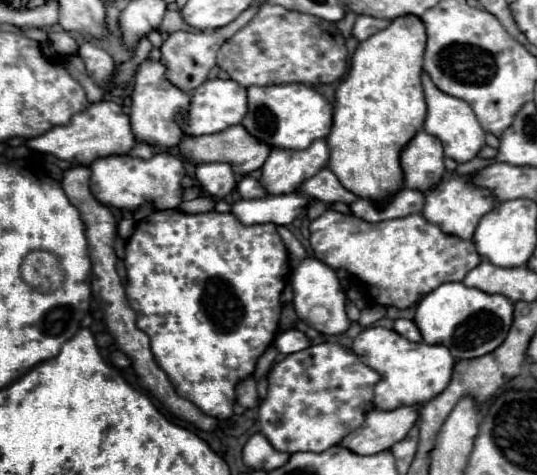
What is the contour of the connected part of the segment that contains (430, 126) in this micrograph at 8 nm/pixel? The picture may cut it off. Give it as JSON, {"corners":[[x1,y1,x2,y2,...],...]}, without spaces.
{"corners":[[426,73,422,75,422,85,424,85,424,95,426,95,426,105,428,105,428,115,426,115,426,121,424,121,424,131,430,133,432,137,440,139,446,157,454,159,456,163,472,161,480,153,480,149,486,145,486,141,484,141,486,133,480,127,474,111,470,109,470,105,466,101,442,93,432,83,432,79]]}

